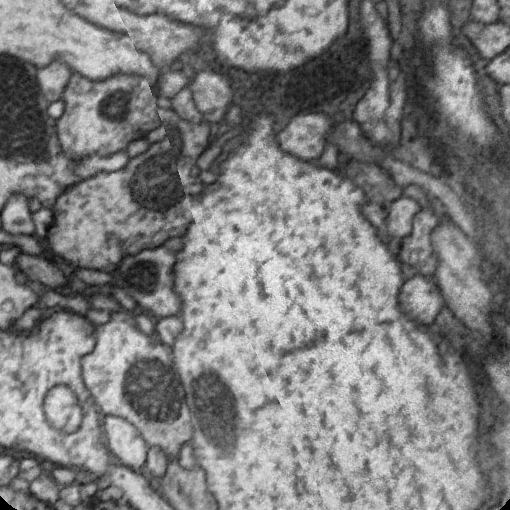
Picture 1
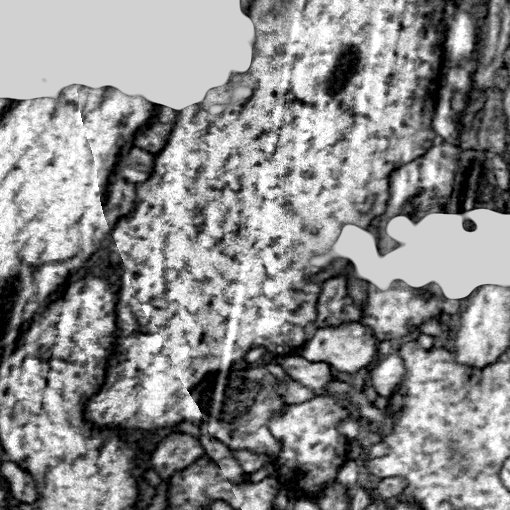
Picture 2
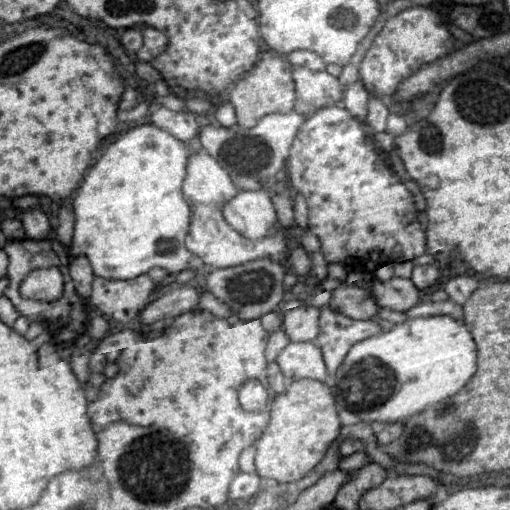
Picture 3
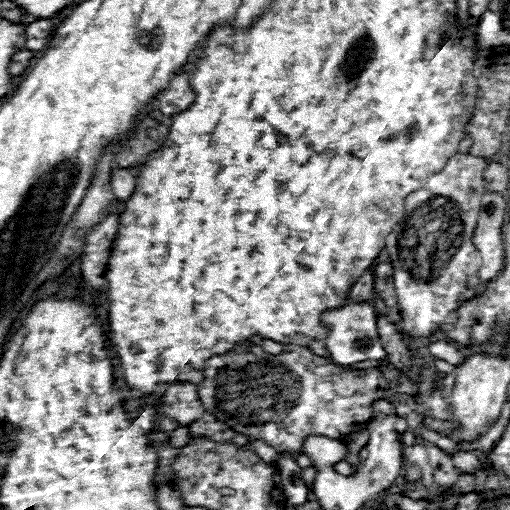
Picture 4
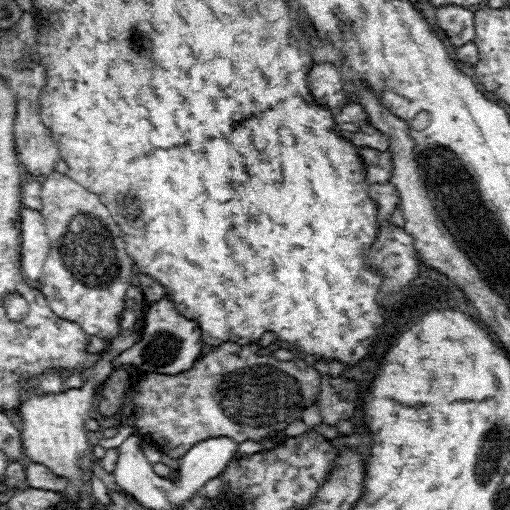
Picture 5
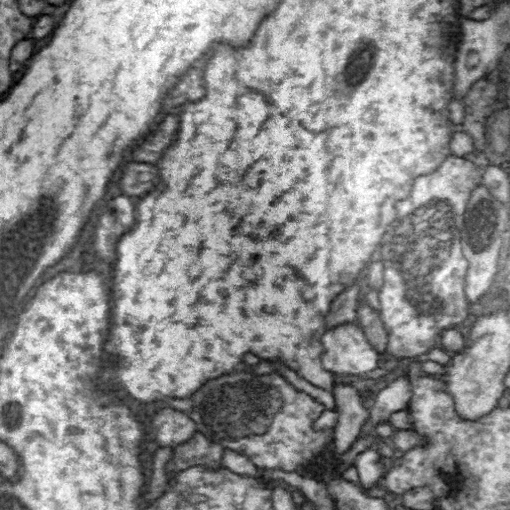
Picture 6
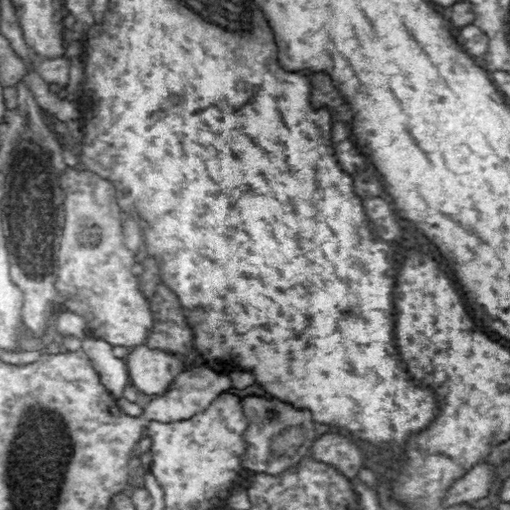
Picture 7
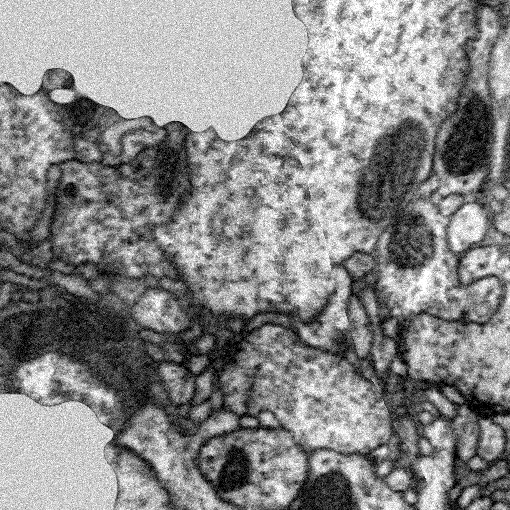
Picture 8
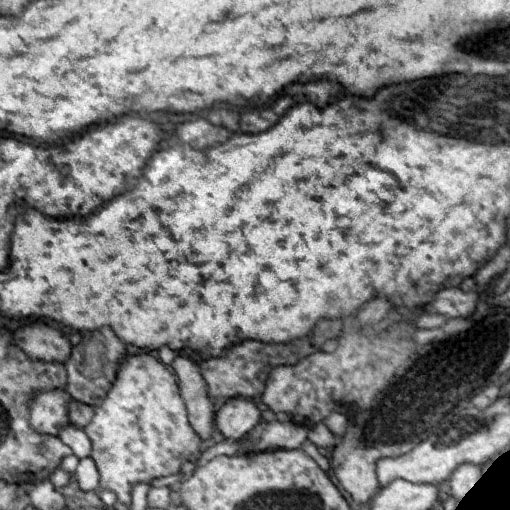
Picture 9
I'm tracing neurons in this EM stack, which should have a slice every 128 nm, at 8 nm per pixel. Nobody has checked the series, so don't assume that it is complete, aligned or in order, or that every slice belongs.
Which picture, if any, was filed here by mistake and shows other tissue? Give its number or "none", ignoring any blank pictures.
3

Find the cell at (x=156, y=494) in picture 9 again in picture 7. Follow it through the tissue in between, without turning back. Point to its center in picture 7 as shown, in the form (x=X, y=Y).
(x=141, y=500)

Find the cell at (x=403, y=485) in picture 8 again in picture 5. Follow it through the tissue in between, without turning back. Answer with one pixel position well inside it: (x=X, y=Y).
(x=133, y=474)

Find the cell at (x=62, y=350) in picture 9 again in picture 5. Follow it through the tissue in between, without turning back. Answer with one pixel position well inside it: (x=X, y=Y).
(x=337, y=396)

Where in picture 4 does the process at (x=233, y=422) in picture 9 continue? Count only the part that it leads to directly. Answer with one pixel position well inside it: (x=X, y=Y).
(x=353, y=337)

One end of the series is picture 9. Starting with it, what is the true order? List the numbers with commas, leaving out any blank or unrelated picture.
9, 7, 2, 6, 4, 5, 1, 8

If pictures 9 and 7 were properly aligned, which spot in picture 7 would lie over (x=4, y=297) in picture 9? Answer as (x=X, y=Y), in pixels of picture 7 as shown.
(x=397, y=466)

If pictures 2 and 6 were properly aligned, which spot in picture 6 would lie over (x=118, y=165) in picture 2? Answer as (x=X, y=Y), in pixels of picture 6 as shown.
(x=124, y=180)

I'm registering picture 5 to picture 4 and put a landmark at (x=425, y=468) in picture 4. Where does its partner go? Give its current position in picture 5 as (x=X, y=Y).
(x=94, y=478)

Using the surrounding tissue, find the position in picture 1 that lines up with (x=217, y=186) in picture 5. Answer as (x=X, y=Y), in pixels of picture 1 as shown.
(x=275, y=315)

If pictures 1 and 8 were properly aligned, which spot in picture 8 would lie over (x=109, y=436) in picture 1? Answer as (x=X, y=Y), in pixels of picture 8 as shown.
(x=476, y=244)

